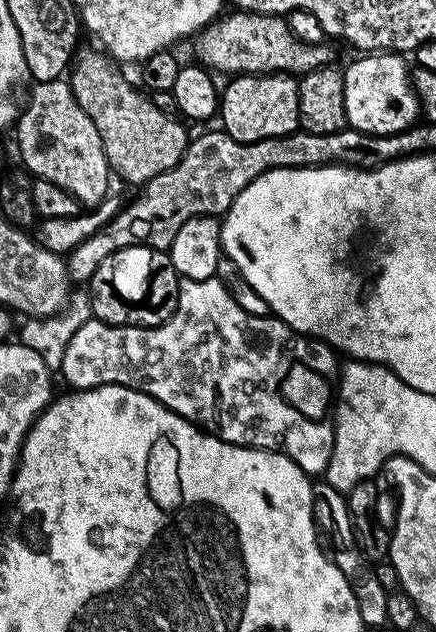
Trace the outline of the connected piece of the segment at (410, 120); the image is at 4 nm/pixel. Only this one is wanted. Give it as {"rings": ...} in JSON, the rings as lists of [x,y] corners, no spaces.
{"rings":[[[370,51],[342,69],[344,111],[349,128],[368,135],[392,135],[411,128],[419,120],[420,102],[410,81],[407,58],[393,51]]]}

